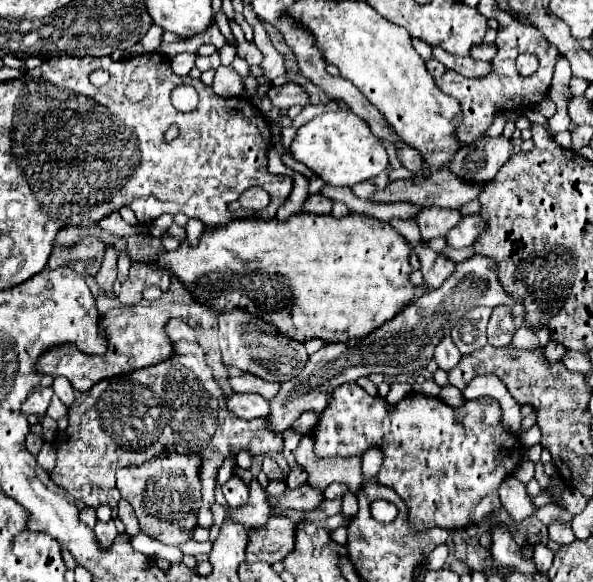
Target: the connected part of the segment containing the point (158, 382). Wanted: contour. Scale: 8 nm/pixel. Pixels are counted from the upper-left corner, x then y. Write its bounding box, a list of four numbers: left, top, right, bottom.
[50,342,284,528]

